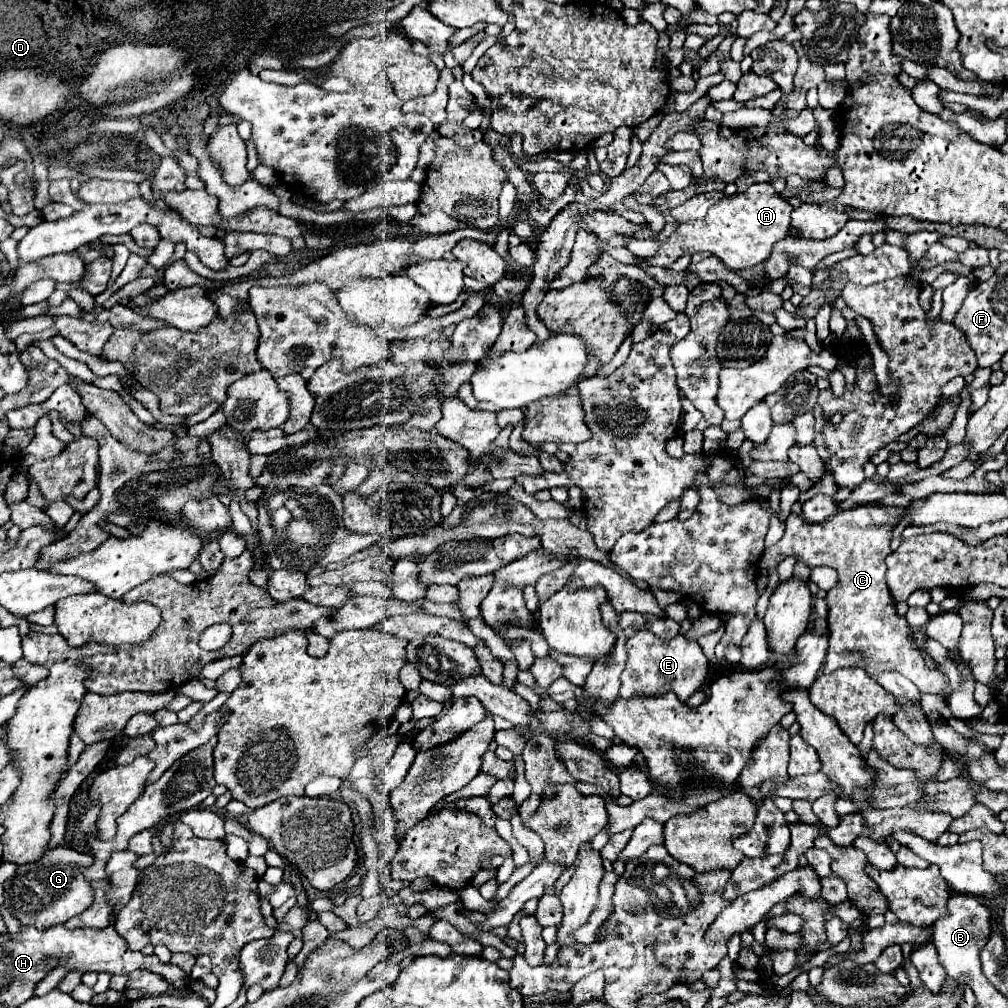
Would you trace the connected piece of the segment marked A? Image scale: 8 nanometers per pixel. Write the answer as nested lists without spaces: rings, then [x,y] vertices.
[[[770,182],[752,184],[746,192],[724,196],[722,200],[718,200],[708,210],[704,220],[678,224],[676,232],[666,242],[660,244],[656,256],[640,260],[650,266],[670,266],[684,250],[690,250],[690,254],[694,252],[714,254],[732,270],[752,268],[768,260],[772,254],[772,246],[788,236],[792,210],[794,208],[790,206],[790,202],[784,200]]]

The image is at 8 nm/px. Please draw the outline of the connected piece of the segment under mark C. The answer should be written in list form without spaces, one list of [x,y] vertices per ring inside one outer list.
[[[876,504],[856,506],[848,512],[838,512],[824,522],[810,524],[800,516],[786,518],[786,532],[772,548],[764,550],[760,568],[768,570],[782,562],[786,556],[796,556],[808,566],[830,566],[838,572],[838,584],[826,596],[828,602],[828,630],[830,646],[824,660],[824,672],[834,672],[846,666],[864,668],[868,676],[876,676],[884,670],[896,670],[912,680],[920,692],[926,694],[950,694],[948,678],[938,670],[930,670],[924,664],[924,652],[916,648],[910,638],[908,624],[898,618],[894,600],[890,596],[884,572],[884,558],[890,550],[890,532],[902,520],[902,508],[884,508]]]

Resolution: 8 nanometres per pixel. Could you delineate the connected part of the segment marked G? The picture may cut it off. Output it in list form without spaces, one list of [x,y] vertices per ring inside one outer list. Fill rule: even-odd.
[[[58,846],[46,852],[42,860],[18,866],[16,874],[4,882],[4,900],[10,914],[22,924],[44,930],[54,924],[64,924],[68,918],[84,912],[94,900],[94,886],[92,882],[86,882],[84,876],[84,870],[92,866],[92,860],[90,854]]]

